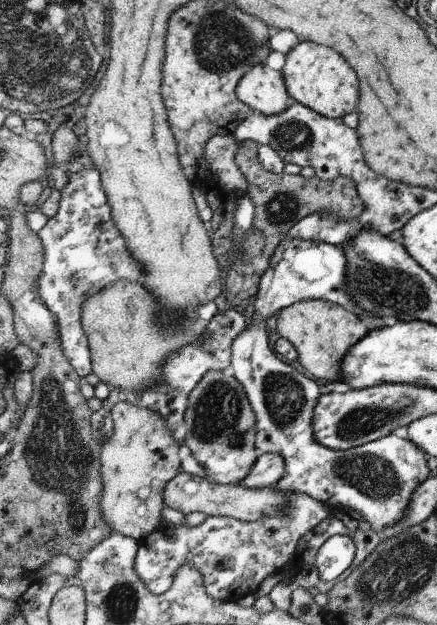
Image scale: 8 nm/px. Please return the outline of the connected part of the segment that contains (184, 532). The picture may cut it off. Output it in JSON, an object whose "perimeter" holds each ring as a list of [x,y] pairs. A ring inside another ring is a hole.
{"perimeter":[[[295,492],[284,507],[284,515],[261,517],[250,522],[227,516],[211,516],[198,527],[188,524],[160,525],[139,543],[135,569],[150,593],[161,595],[172,586],[176,571],[182,565],[192,563],[202,573],[209,597],[238,602],[248,594],[255,594],[268,575],[295,562],[300,539],[321,523],[329,512],[331,510],[320,501],[306,493]]]}

